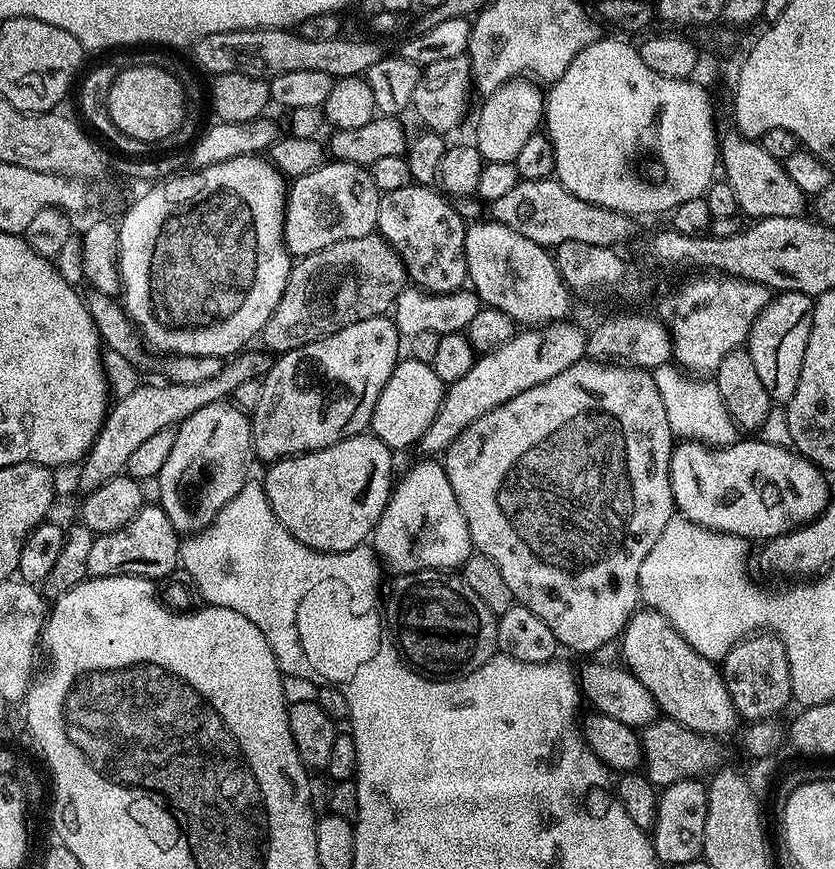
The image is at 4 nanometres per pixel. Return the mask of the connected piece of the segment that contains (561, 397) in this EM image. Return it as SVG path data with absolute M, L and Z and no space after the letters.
M585 358L570 366L570 370L554 374L550 382L530 386L530 390L522 390L518 398L510 398L510 402L502 402L502 406L490 410L490 414L482 414L478 422L458 434L456 441L442 456L446 478L450 478L450 490L454 490L458 506L462 506L473 549L479 555L490 558L498 570L502 570L502 579L506 586L510 586L513 601L534 610L534 614L538 614L538 618L554 630L557 645L564 647L565 644L572 652L596 652L623 633L628 619L641 603L642 562L646 562L646 554L654 550L654 542L662 538L662 530L666 530L668 523L674 519L676 503L670 486L674 437L670 430L670 418L666 418L664 395L655 385L653 377L651 371L635 366Z

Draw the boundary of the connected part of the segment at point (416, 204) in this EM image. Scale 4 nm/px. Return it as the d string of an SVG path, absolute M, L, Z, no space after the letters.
M411 184L399 190L381 193L378 204L377 233L402 258L409 279L425 291L450 293L466 283L468 267L465 260L467 223L443 193L435 187Z

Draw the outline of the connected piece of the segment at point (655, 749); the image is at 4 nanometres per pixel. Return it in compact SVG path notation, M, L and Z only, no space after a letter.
M658 718L640 732L640 745L644 751L642 771L651 784L667 786L679 780L708 778L721 767L720 748L715 739L703 736L678 722Z

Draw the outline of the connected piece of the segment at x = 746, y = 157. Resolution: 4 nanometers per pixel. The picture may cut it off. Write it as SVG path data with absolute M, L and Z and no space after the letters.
M735 130L723 133L718 144L718 160L722 165L723 179L734 190L734 196L738 198L740 212L748 218L762 216L798 216L805 210L806 197L798 188L794 178L784 168L781 161L770 158L766 150L755 139L745 138Z

